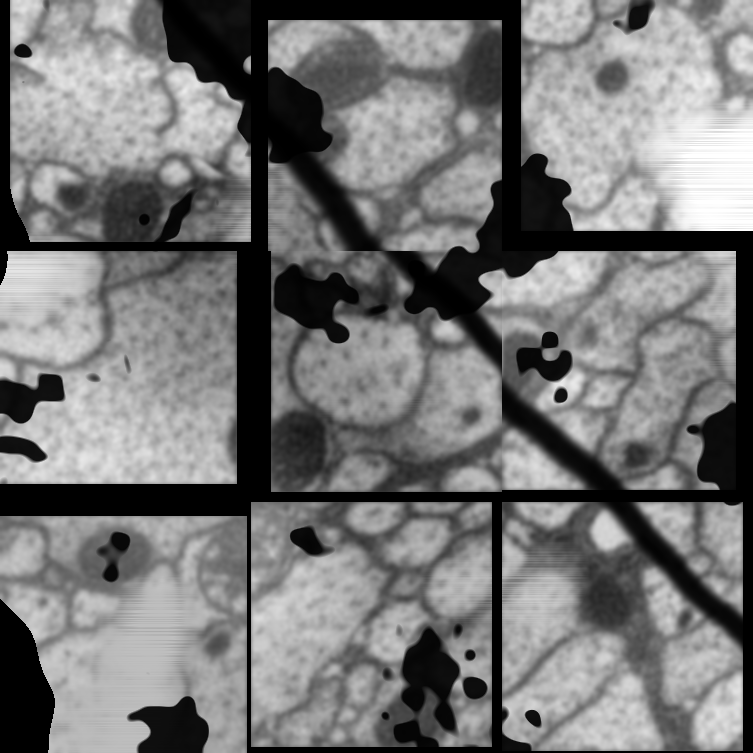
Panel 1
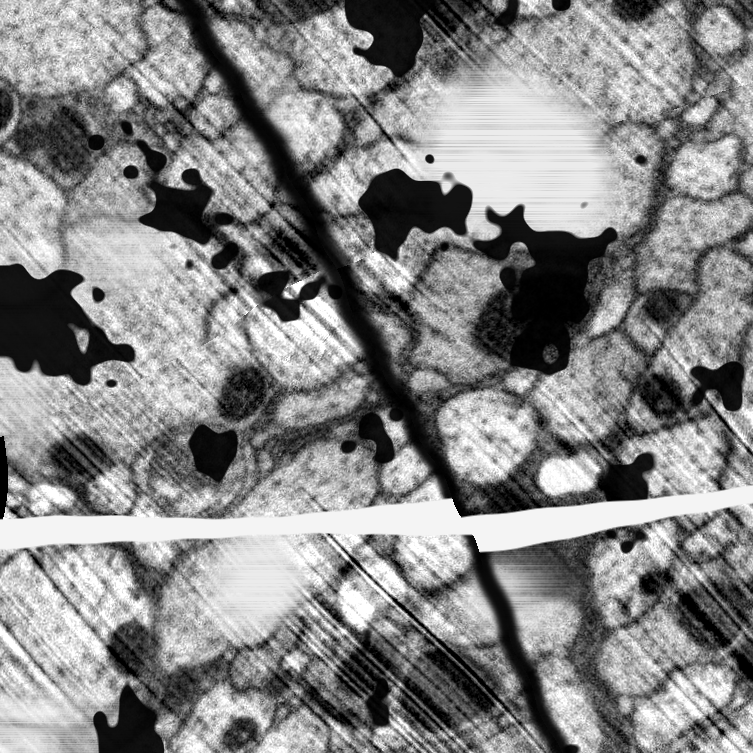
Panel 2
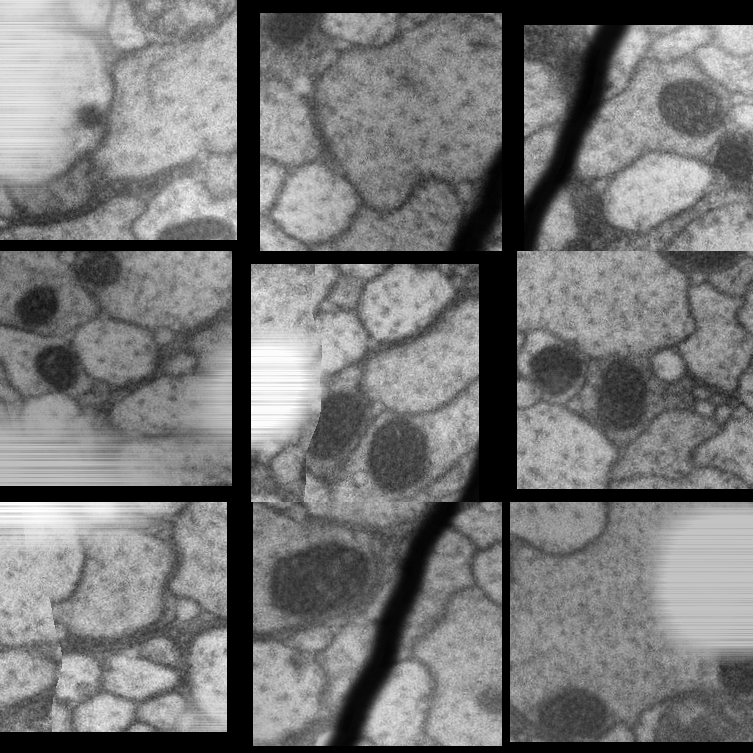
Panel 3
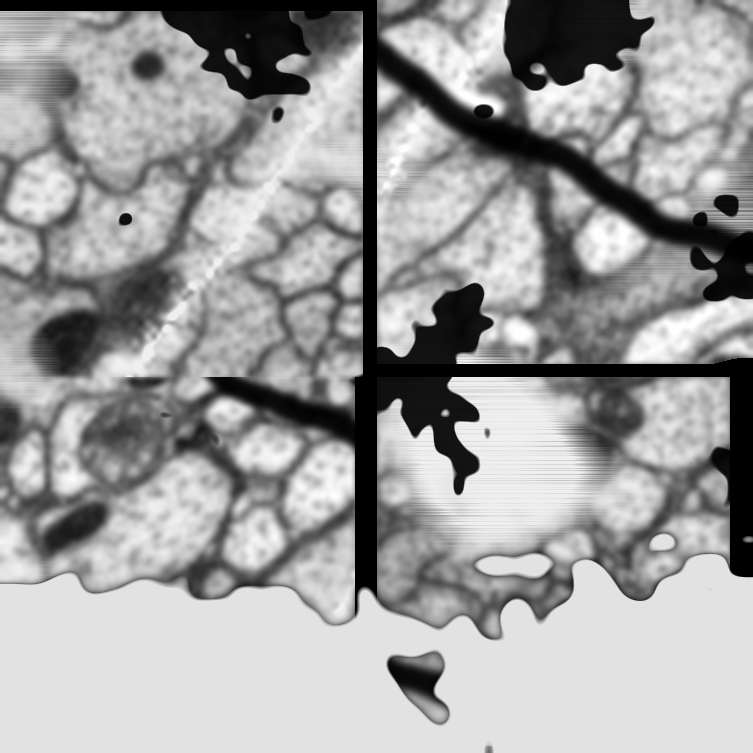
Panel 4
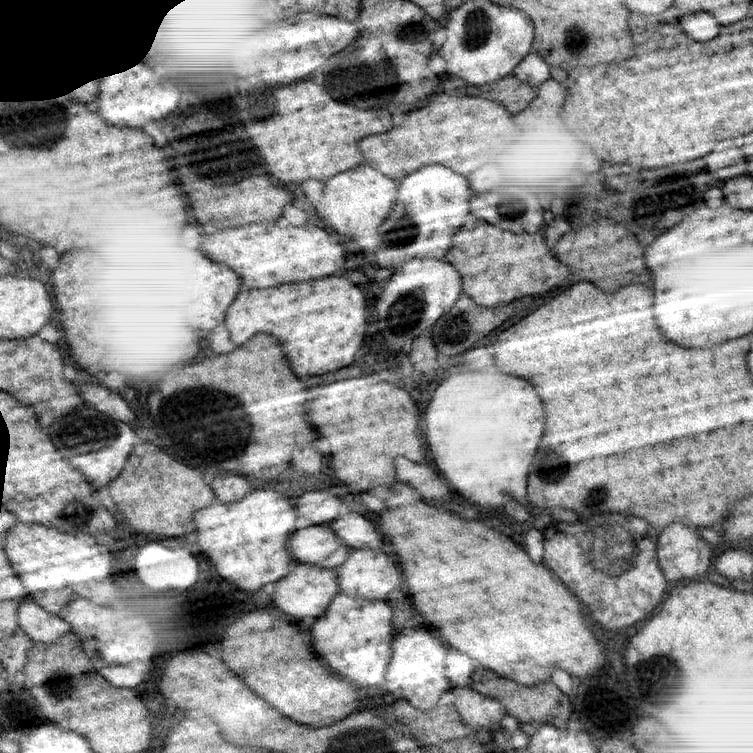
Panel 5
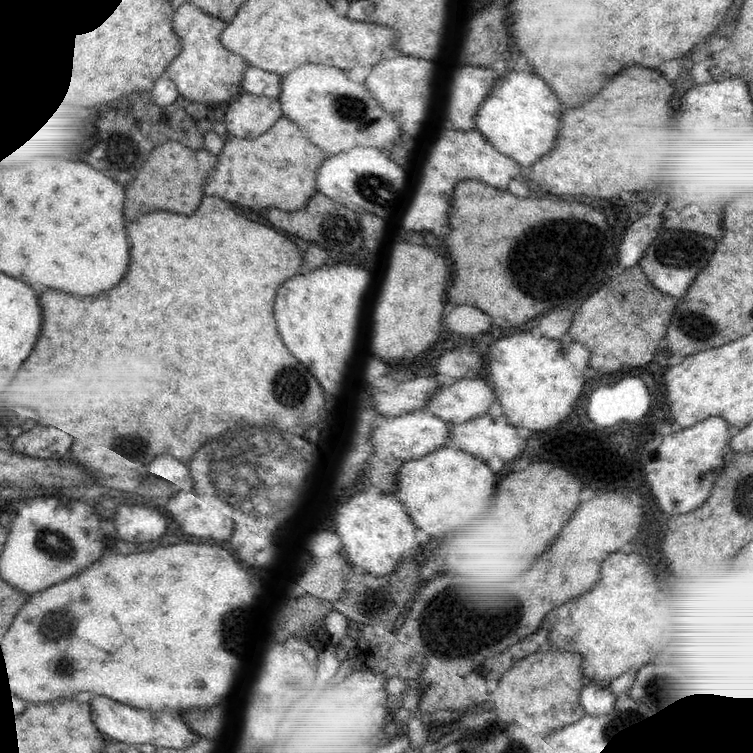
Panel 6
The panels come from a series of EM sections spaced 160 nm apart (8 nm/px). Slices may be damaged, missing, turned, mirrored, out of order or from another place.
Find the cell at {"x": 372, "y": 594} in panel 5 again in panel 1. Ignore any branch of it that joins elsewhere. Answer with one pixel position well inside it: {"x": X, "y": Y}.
{"x": 418, "y": 543}

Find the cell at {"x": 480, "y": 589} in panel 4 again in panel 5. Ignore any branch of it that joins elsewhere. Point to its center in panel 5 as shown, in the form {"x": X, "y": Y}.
{"x": 496, "y": 267}

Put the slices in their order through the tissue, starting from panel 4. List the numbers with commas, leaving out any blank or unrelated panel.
4, 1, 3, 2, 6, 5

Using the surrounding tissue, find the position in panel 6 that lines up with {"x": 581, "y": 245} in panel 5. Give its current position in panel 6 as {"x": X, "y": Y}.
{"x": 203, "y": 168}

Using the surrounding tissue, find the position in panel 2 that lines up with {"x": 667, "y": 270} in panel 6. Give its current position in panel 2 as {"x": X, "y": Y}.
{"x": 657, "y": 327}

